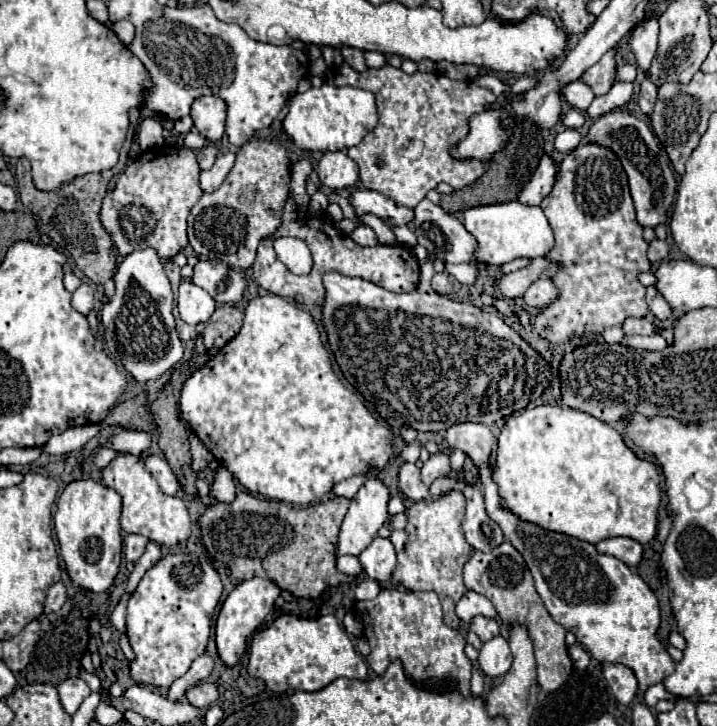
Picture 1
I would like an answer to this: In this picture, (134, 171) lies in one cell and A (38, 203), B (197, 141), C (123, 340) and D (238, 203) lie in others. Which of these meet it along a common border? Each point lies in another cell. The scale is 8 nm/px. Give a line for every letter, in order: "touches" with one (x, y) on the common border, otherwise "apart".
A: touches (104, 226)
B: touches (188, 147)
C: touches (147, 247)
D: touches (188, 216)

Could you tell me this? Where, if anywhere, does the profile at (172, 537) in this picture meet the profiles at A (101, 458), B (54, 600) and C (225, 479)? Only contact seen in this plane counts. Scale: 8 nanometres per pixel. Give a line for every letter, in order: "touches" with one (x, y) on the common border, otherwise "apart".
A: touches (109, 461)
B: apart
C: apart

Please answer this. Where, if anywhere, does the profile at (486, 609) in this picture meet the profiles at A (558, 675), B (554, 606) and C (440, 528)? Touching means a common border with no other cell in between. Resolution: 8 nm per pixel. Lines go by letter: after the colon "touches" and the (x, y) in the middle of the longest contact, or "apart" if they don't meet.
A: touches (487, 598)
B: apart
C: touches (456, 604)

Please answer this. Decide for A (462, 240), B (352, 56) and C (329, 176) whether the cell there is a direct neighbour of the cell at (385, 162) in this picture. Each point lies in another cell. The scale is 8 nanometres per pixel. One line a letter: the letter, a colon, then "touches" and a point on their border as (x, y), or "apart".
A: touches (419, 201)
B: touches (354, 69)
C: touches (356, 165)

